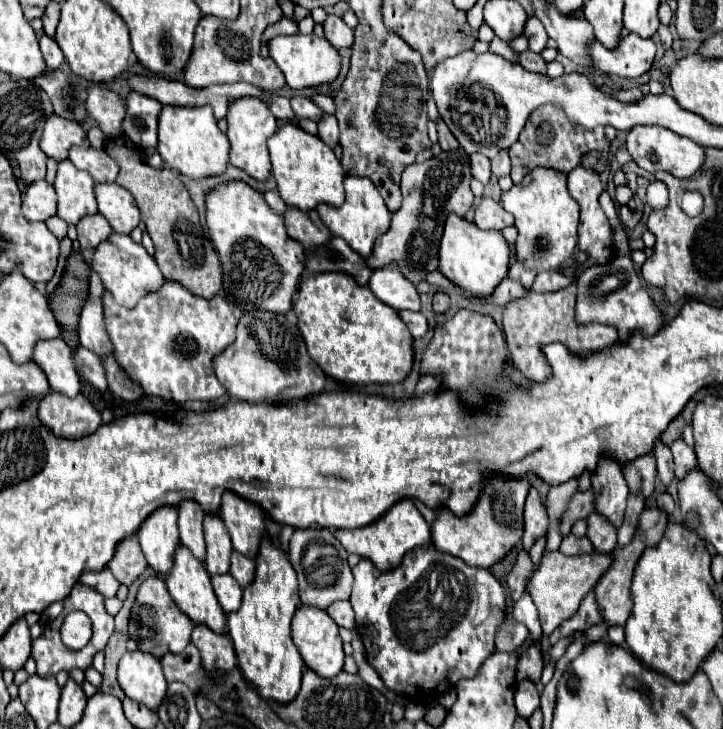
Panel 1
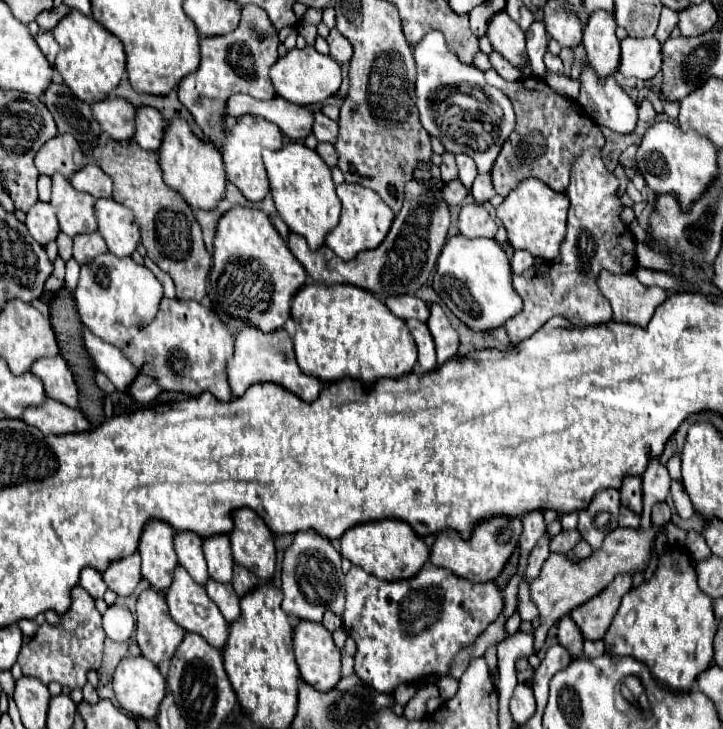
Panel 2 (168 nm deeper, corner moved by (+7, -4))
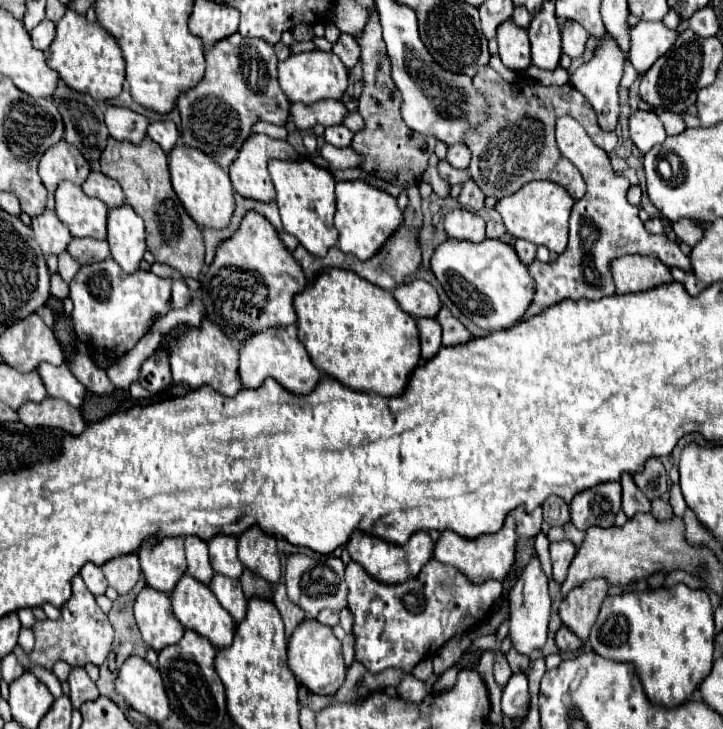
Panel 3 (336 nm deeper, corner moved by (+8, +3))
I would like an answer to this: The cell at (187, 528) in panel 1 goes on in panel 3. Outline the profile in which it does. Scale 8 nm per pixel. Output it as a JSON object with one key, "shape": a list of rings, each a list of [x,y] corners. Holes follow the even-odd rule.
{"shape":[[[185,536],[185,554],[187,554],[187,572],[195,580],[209,584],[209,578],[213,578],[215,572],[209,564],[207,542],[195,536]]]}

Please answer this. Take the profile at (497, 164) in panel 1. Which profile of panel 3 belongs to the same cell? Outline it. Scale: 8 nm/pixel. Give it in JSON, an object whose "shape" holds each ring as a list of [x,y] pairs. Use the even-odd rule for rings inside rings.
{"shape":[[[469,178],[459,194],[459,202],[463,204],[463,208],[469,208],[473,212],[479,212],[485,204],[485,194],[481,192],[481,188],[473,182],[473,178]]]}

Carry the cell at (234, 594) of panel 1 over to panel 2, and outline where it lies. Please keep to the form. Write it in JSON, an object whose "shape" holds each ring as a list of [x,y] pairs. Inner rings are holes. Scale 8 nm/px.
{"shape":[[[208,579],[206,591],[208,591],[210,599],[218,605],[218,609],[222,611],[222,615],[228,623],[234,623],[240,617],[240,605],[238,605],[240,599],[234,593],[230,583],[218,583],[214,579]]]}

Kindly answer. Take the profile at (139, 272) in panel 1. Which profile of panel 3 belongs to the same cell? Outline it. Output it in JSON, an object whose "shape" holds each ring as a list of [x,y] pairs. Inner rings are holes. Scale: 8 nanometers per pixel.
{"shape":[[[107,258],[101,262],[81,266],[79,272],[75,274],[73,282],[69,284],[69,294],[71,294],[73,306],[75,306],[71,320],[73,320],[79,340],[87,346],[109,348],[117,354],[125,354],[143,338],[143,334],[147,334],[153,320],[159,314],[167,312],[167,304],[171,298],[171,280],[159,278],[153,272],[145,272],[145,270],[135,270],[133,274],[125,274],[121,270],[121,266],[117,266],[117,262],[113,262],[113,258]]]}

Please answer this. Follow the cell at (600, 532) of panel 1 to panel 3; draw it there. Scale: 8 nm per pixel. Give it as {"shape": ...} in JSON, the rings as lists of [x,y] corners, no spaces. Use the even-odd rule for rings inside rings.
{"shape":[[[563,540],[563,542],[553,542],[551,544],[551,560],[553,560],[553,578],[557,580],[557,584],[561,584],[567,576],[567,568],[571,564],[571,560],[575,558],[577,548],[573,542]]]}

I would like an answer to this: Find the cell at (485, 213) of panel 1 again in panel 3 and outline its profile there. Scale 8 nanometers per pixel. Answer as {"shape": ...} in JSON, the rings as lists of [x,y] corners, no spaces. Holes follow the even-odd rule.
{"shape":[[[457,208],[445,216],[445,232],[449,238],[481,242],[485,240],[485,220],[477,212]]]}

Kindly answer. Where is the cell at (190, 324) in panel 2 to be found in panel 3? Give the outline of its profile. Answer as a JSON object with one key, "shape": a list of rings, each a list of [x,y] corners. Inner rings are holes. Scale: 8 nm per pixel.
{"shape":[[[203,316],[201,326],[195,328],[191,324],[179,324],[177,328],[163,334],[161,346],[169,352],[169,364],[173,372],[173,380],[187,384],[191,388],[201,388],[205,384],[213,386],[215,392],[223,396],[235,396],[241,390],[241,382],[237,378],[237,362],[239,352],[229,342],[227,334],[211,322],[207,316]]]}

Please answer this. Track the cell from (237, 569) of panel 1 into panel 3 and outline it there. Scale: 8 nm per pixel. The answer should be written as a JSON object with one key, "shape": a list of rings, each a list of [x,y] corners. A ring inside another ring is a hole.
{"shape":[[[243,570],[241,578],[239,578],[245,598],[253,598],[253,596],[263,596],[263,598],[271,598],[271,584],[265,582],[261,576],[253,574],[251,570]]]}

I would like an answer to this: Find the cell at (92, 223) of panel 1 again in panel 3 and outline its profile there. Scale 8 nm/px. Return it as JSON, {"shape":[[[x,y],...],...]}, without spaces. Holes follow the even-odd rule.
{"shape":[[[73,238],[67,246],[67,252],[79,264],[91,264],[109,258],[109,244],[97,238]]]}

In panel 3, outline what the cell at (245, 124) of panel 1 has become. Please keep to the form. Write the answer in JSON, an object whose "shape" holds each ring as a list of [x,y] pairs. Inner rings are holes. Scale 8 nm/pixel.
{"shape":[[[251,134],[243,142],[243,146],[241,146],[237,158],[233,160],[233,164],[229,166],[229,176],[231,176],[231,184],[233,184],[235,192],[239,192],[245,198],[259,200],[259,202],[271,202],[275,198],[275,188],[273,188],[273,182],[271,182],[271,176],[269,176],[269,170],[267,170],[269,158],[291,160],[291,158],[297,158],[297,152],[295,152],[295,148],[291,148],[283,140],[275,140],[275,138],[269,138],[265,134]]]}

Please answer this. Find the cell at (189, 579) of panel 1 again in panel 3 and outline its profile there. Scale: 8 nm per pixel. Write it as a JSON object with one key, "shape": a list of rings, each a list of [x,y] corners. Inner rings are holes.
{"shape":[[[183,574],[171,592],[171,602],[173,602],[175,616],[179,618],[179,622],[185,628],[195,630],[197,634],[205,636],[217,648],[225,648],[231,644],[233,634],[235,634],[235,622],[233,622],[231,614],[223,610],[223,606],[217,602],[217,598],[213,598],[213,592],[209,590],[209,586],[205,586],[203,582],[197,582],[189,574]]]}

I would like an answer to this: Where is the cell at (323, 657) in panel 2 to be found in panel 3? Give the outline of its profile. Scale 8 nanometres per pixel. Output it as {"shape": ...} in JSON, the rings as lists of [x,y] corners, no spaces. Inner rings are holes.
{"shape":[[[303,620],[289,638],[289,666],[295,678],[313,694],[329,696],[345,680],[345,662],[341,656],[341,642],[335,638],[329,626],[319,624],[317,620]]]}

